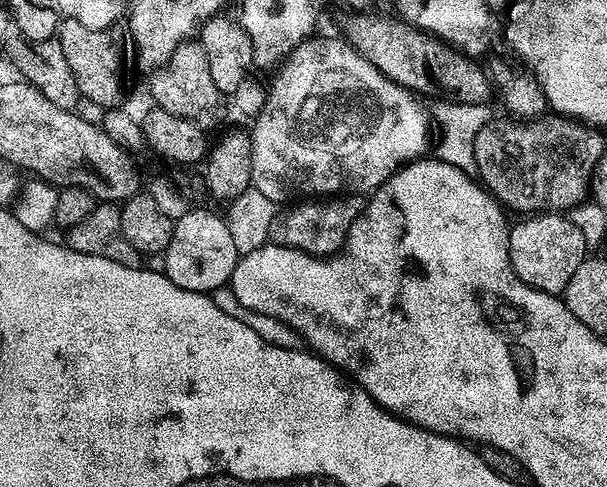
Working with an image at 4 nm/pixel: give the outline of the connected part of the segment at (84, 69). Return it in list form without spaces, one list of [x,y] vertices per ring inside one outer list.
[[[76,18],[63,19],[58,26],[56,39],[68,58],[72,74],[76,74],[78,95],[83,101],[91,100],[102,110],[115,107],[123,99],[122,92],[122,48],[115,33],[110,30],[88,30],[84,22]]]

